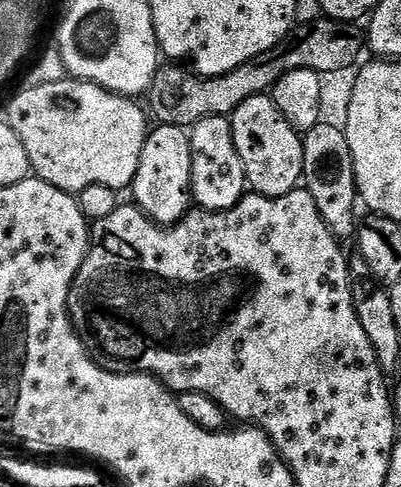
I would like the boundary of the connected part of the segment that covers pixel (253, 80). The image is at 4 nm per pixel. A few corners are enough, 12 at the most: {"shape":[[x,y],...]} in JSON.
{"shape":[[331,19],[296,25],[221,77],[156,70],[146,97],[162,125],[228,117],[290,71],[357,64],[365,38]]}

